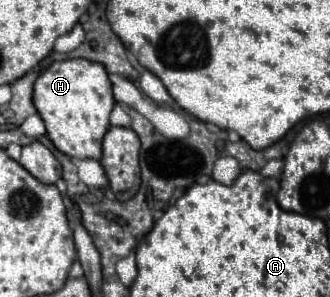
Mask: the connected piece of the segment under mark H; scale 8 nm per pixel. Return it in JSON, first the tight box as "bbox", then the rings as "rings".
{"bbox":[33,59,115,159],"rings":[[[67,59],[51,63],[35,81],[33,105],[41,115],[47,137],[61,153],[77,159],[99,159],[101,139],[109,129],[109,113],[115,105],[111,81],[101,63]]]}

